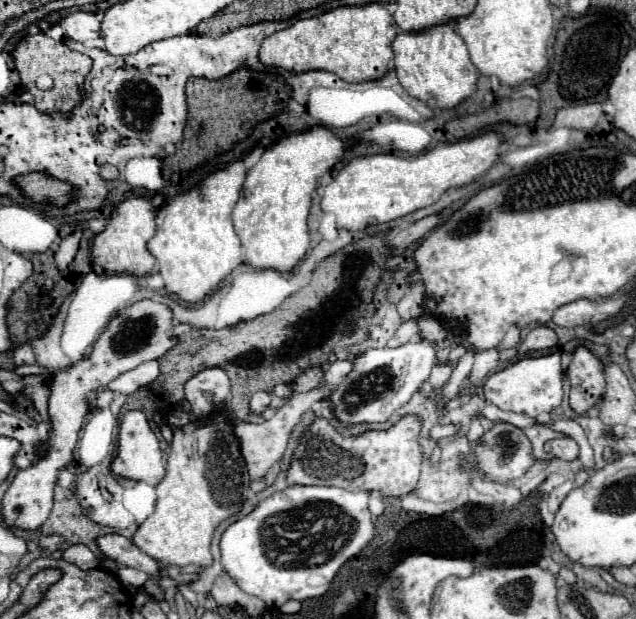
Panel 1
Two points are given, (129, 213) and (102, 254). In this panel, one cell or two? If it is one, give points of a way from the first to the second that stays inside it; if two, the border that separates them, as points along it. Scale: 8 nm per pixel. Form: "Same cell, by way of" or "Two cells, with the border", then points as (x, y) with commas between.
Same cell, by way of (126, 239)

